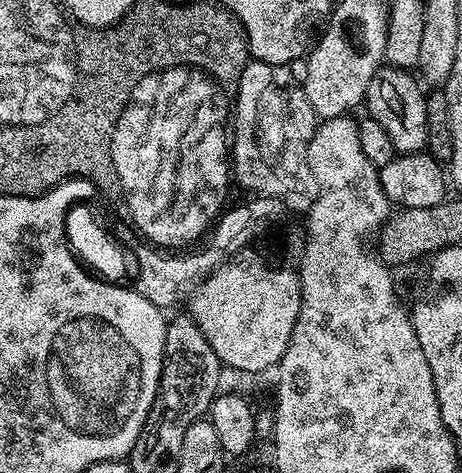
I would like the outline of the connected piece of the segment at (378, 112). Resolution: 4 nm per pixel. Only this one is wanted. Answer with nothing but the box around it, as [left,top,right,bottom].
[365,64,427,154]

